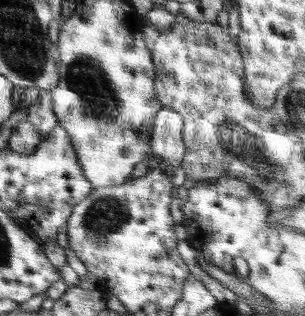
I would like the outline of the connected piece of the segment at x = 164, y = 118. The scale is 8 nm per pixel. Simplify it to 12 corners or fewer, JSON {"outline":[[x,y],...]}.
{"outline":[[178,112],[156,114],[149,152],[177,169],[186,152]]}

